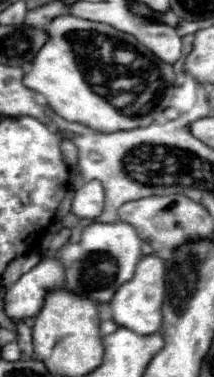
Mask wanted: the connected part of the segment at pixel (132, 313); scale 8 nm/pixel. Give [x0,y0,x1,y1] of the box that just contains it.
[109,256,165,334]

